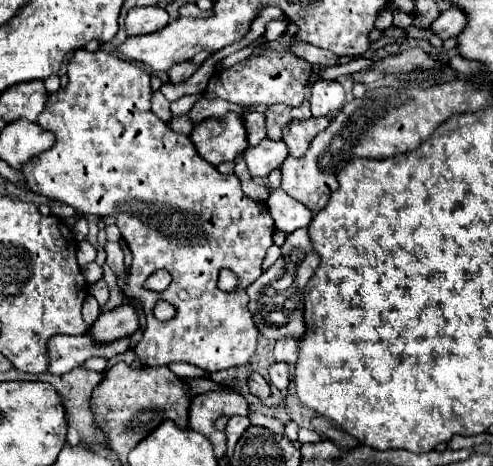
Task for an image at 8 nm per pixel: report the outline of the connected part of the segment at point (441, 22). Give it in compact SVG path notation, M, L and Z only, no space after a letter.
M451 6L449 10L445 10L433 24L431 24L431 30L439 36L439 38L449 38L449 36L457 36L463 32L467 24L467 16L461 8L455 8Z

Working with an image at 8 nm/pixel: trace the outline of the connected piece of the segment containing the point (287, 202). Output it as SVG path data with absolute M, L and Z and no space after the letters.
M283 188L269 190L267 208L275 220L275 228L285 234L291 234L297 228L309 226L309 222L313 218L313 212L307 206L303 206L301 202L293 200Z

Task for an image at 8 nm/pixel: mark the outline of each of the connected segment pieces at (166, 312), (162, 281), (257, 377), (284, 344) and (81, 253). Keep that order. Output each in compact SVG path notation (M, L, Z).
M157 300L155 308L153 308L153 314L155 314L159 320L171 320L171 318L173 318L173 312L175 312L175 308L169 306L169 304L163 302L163 300Z
M161 269L153 273L146 280L144 287L146 289L153 289L152 287L156 287L156 284L149 284L149 283L157 283L157 292L162 292L169 286L171 280L172 280L171 275L166 270Z
M249 372L247 386L249 386L251 394L255 394L257 398L265 398L265 396L269 396L269 394L271 394L267 380L265 380L261 374L257 374L257 372Z
M283 338L281 342L277 342L275 344L277 362L295 362L297 360L297 348L299 348L299 342L295 342L293 338Z
M81 241L77 245L76 258L79 266L84 267L95 260L96 250L87 241Z

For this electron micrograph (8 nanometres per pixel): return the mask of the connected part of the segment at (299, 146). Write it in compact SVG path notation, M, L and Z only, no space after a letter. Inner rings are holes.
M321 116L321 118L309 118L309 120L293 120L285 126L285 132L283 132L283 142L287 144L289 148L289 154L291 156L305 156L311 140L323 132L327 126L331 124L331 118L327 116Z

